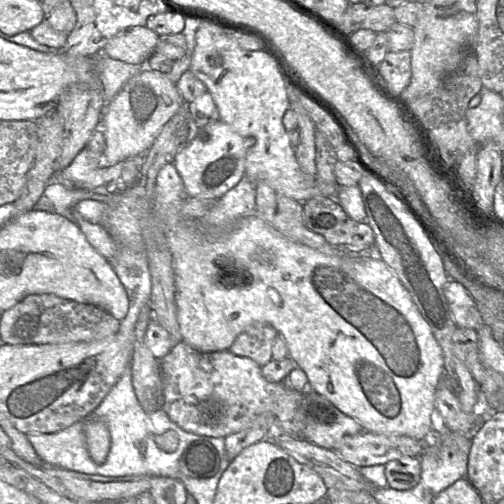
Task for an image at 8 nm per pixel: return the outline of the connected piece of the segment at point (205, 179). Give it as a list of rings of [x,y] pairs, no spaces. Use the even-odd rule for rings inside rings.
[[[218,120],[199,130],[187,146],[178,150],[174,165],[182,178],[188,197],[217,201],[245,176],[246,153],[245,139],[228,124]]]

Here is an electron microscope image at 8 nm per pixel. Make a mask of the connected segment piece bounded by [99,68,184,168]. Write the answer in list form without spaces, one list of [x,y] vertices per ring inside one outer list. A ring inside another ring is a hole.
[[[145,68],[130,79],[103,110],[99,127],[105,135],[105,149],[100,168],[144,156],[183,103],[176,84],[168,79],[167,74]]]

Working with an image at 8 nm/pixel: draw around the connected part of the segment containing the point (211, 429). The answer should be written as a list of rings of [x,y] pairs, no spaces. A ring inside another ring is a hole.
[[[184,340],[159,361],[163,384],[163,409],[171,421],[183,430],[204,437],[226,438],[242,431],[264,413],[276,417],[278,433],[302,438],[306,425],[303,409],[303,393],[298,392],[287,384],[271,383],[261,372],[261,367],[251,359],[231,354],[230,351],[205,353],[198,351]]]

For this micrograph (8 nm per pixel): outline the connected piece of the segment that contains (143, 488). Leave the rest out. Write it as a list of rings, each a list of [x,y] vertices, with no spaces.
[[[41,463],[67,489],[68,493],[80,503],[117,500],[137,496],[149,492],[153,477],[158,476],[129,476],[107,477],[88,475],[65,470]]]

